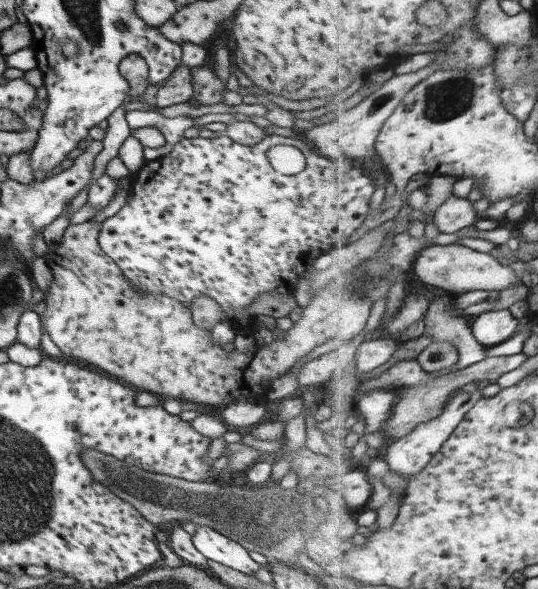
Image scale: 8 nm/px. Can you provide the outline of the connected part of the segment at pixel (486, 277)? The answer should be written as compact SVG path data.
M461 243L431 246L421 251L417 255L414 270L425 283L452 291L456 295L469 290L503 291L521 281L509 262L485 252L477 252Z

